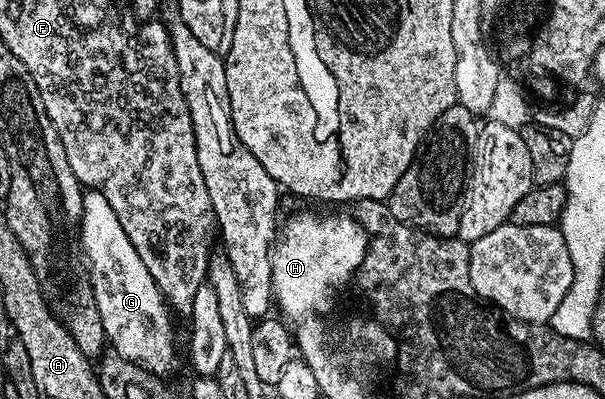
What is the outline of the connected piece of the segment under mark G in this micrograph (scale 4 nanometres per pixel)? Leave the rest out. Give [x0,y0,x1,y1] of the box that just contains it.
[77,191,175,377]

